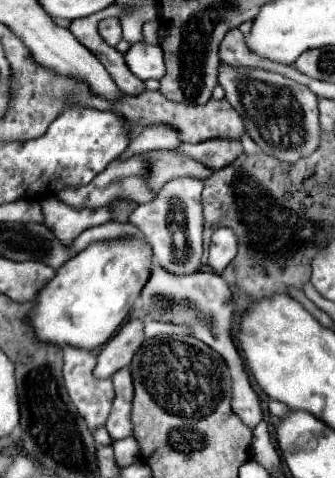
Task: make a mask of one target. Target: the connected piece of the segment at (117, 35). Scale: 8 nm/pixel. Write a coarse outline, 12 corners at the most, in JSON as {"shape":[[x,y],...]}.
{"shape":[[115,17],[99,23],[105,43],[115,47],[121,41],[121,21]]}

